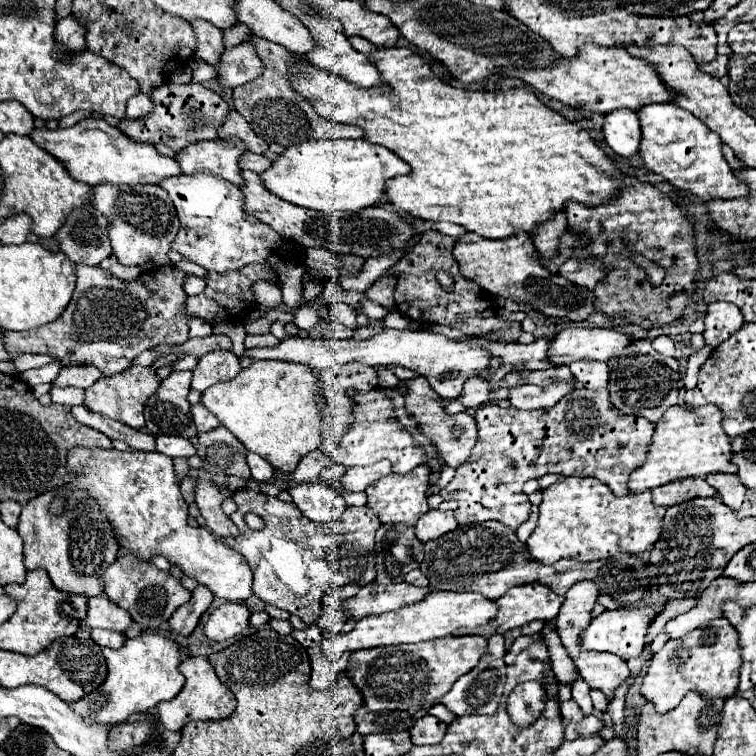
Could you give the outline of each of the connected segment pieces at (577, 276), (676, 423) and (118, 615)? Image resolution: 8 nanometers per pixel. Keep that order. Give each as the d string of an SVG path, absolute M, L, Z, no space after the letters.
M565 260L559 266L559 274L565 276L573 284L581 284L581 286L587 286L587 288L593 290L595 284L597 284L597 280L601 280L603 270L601 270L601 264L595 262L595 260L589 260L589 262Z
M709 404L709 406L699 406L699 408L681 408L681 406L671 406L665 416L657 422L655 426L655 436L653 436L653 448L649 448L649 460L633 472L629 478L629 490L631 492L643 492L647 488L657 488L661 484L687 478L687 476L707 476L711 472L737 472L737 466L731 462L733 450L731 450L731 438L725 434L723 426L723 412L719 406Z
M105 594L89 598L87 606L89 606L87 618L83 624L89 628L107 628L115 632L125 632L133 624L129 612L125 612L121 606L111 602Z

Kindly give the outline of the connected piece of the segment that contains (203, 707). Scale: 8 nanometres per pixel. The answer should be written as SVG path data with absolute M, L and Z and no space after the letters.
M197 656L197 658L187 658L181 662L179 670L185 676L185 686L181 688L181 692L169 700L163 702L163 706L157 706L157 716L159 722L167 728L167 730L181 730L187 722L193 720L221 720L233 714L235 710L235 696L231 694L231 690L217 678L213 666L207 662L207 658Z

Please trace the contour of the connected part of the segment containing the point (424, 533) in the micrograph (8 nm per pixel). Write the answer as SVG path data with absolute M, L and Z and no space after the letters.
M429 510L425 512L417 524L415 524L415 532L417 532L417 538L421 538L423 542L427 540L435 540L439 538L441 534L445 532L451 532L455 530L459 524L453 516L453 512L441 512L441 510Z

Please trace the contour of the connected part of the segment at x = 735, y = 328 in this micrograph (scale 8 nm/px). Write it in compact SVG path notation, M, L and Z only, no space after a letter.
M713 302L707 308L703 338L711 348L717 348L717 344L737 334L743 328L743 324L745 320L737 306L725 304L725 302Z

